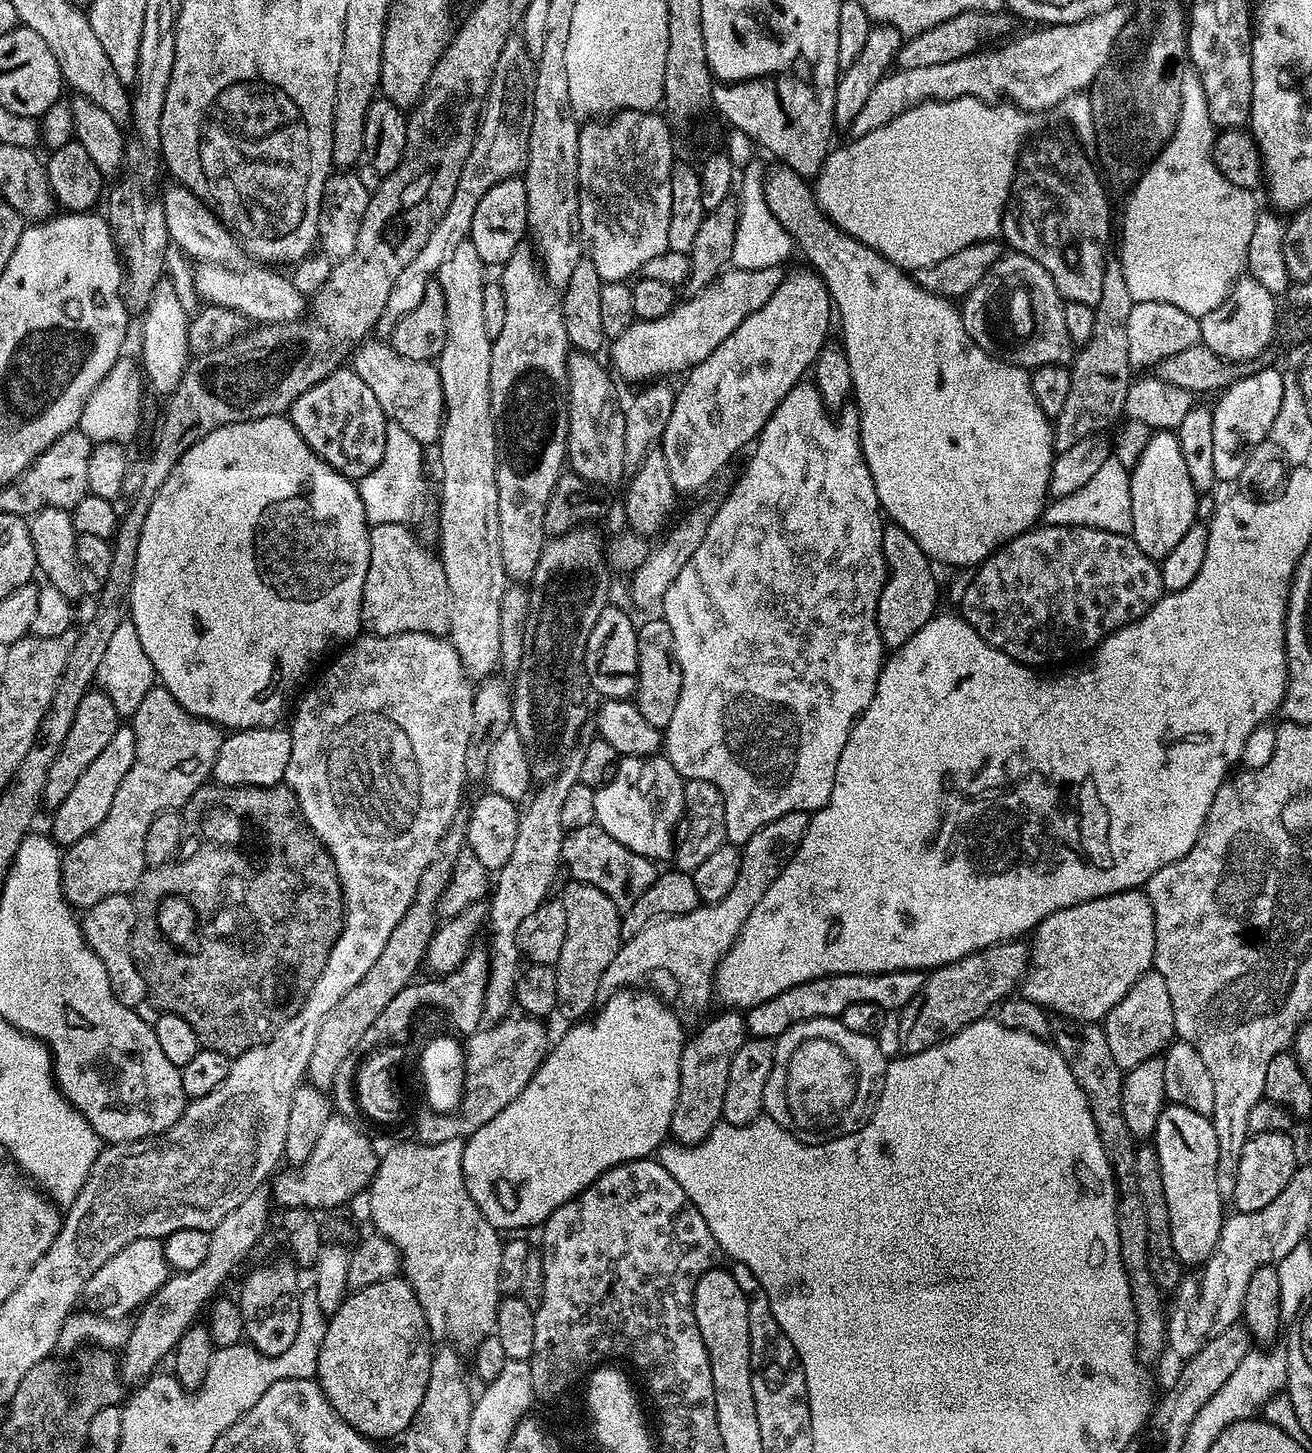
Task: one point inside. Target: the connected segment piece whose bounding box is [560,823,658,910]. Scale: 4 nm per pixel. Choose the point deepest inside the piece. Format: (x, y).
(590, 855)

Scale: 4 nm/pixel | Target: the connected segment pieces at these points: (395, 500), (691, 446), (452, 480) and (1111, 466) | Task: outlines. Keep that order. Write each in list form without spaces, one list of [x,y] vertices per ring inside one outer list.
[[[389,423],[386,430],[386,451],[382,453],[382,462],[358,481],[362,506],[366,510],[369,525],[408,524],[412,511],[416,508],[416,499],[424,488],[424,452],[425,445],[418,442],[402,426]]]
[[[815,270],[807,271],[789,271],[778,290],[770,294],[770,302],[766,302],[762,310],[750,314],[750,318],[746,318],[746,322],[742,322],[742,326],[738,326],[738,330],[734,330],[734,334],[730,334],[730,338],[714,350],[714,354],[698,362],[683,377],[684,385],[676,392],[674,410],[670,414],[670,422],[666,422],[662,441],[670,482],[674,482],[677,493],[696,492],[706,487],[739,448],[746,447],[748,443],[749,447],[759,437],[782,398],[786,398],[793,386],[805,379],[804,371],[815,365],[818,354],[829,339],[828,323],[831,320],[833,323],[834,305],[824,279]]]
[[[471,238],[458,242],[450,250],[446,262],[437,270],[434,280],[442,286],[442,294],[446,294],[446,346],[442,346],[438,357],[440,369],[440,381],[444,391],[444,425],[440,431],[438,449],[440,448],[440,524],[438,523],[438,559],[446,570],[446,586],[450,590],[450,626],[448,636],[462,662],[465,672],[473,681],[479,682],[493,675],[500,667],[499,660],[499,614],[503,592],[507,590],[510,583],[508,575],[502,566],[502,550],[498,542],[498,478],[496,477],[496,417],[492,414],[492,399],[490,398],[490,354],[492,353],[492,342],[490,334],[486,334],[486,313],[482,310],[482,294],[486,283],[486,265],[482,257],[478,255],[478,249],[474,247]]]
[[[1113,458],[1098,469],[1098,474],[1082,486],[1072,496],[1049,503],[1042,517],[1044,524],[1054,526],[1078,526],[1079,528],[1097,528],[1107,532],[1131,533],[1132,519],[1130,518],[1130,482],[1129,469],[1119,458]]]

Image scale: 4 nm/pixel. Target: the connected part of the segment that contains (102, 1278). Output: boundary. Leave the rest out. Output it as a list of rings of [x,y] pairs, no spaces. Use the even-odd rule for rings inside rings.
[[[138,1238],[114,1254],[110,1262],[94,1270],[92,1277],[84,1283],[83,1299],[86,1304],[88,1300],[87,1307],[91,1311],[107,1316],[109,1320],[128,1318],[141,1309],[169,1277],[170,1267],[164,1253],[164,1240]]]

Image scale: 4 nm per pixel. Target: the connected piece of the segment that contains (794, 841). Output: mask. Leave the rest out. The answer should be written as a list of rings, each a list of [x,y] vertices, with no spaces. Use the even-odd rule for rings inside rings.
[[[807,812],[782,814],[782,818],[774,818],[774,822],[746,841],[742,845],[742,871],[722,902],[701,904],[690,910],[690,914],[653,920],[634,938],[623,941],[618,954],[614,954],[614,962],[610,962],[606,974],[602,974],[600,996],[607,998],[613,992],[647,986],[680,1014],[700,1012],[708,1003],[713,1003],[716,967],[738,938],[746,918],[750,918],[750,910],[758,906],[762,894],[770,890],[770,882],[782,874],[798,850],[806,834],[808,817]]]

